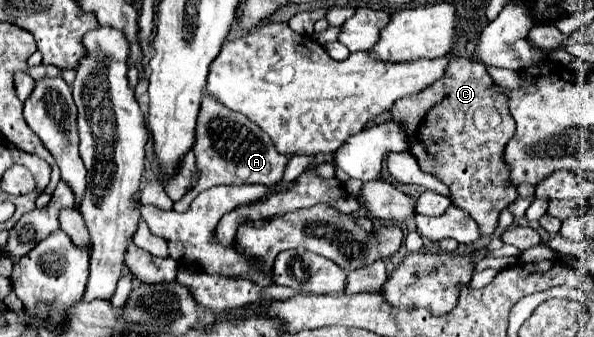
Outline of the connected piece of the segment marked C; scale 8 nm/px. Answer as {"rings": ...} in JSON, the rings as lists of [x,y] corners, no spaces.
{"rings":[[[455,56],[455,62],[447,66],[447,78],[439,78],[435,86],[429,86],[411,98],[399,98],[391,110],[391,116],[403,122],[409,152],[417,158],[421,170],[435,174],[443,184],[447,184],[451,190],[451,202],[473,216],[479,224],[481,236],[491,236],[497,228],[501,210],[517,198],[517,190],[509,184],[507,166],[503,162],[503,148],[515,132],[515,120],[507,110],[507,98],[493,90],[493,80],[489,78],[487,68],[479,62]]]}

